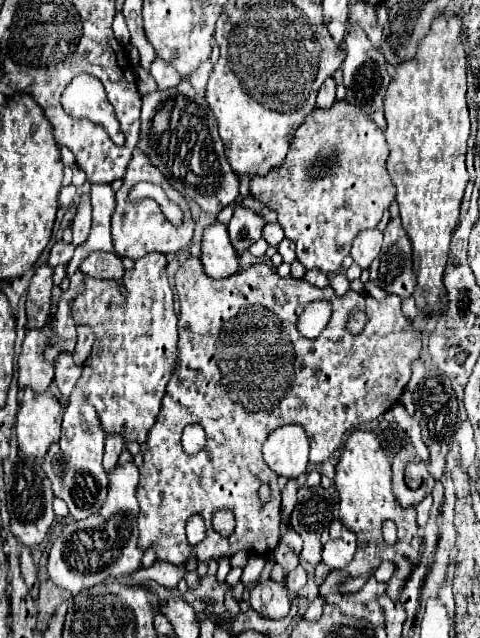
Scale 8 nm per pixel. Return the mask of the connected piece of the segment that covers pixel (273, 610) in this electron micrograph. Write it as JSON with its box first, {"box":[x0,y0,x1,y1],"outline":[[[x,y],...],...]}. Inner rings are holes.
{"box":[249,580,291,620],"outline":[[[273,580],[255,584],[249,594],[249,604],[255,612],[259,612],[263,618],[269,620],[281,620],[283,616],[287,616],[291,606],[283,586]]]}

